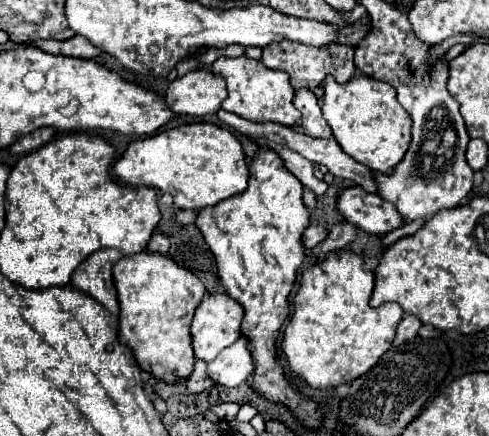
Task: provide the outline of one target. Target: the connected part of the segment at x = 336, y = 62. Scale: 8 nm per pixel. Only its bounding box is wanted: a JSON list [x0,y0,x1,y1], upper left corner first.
[262,41,356,89]

